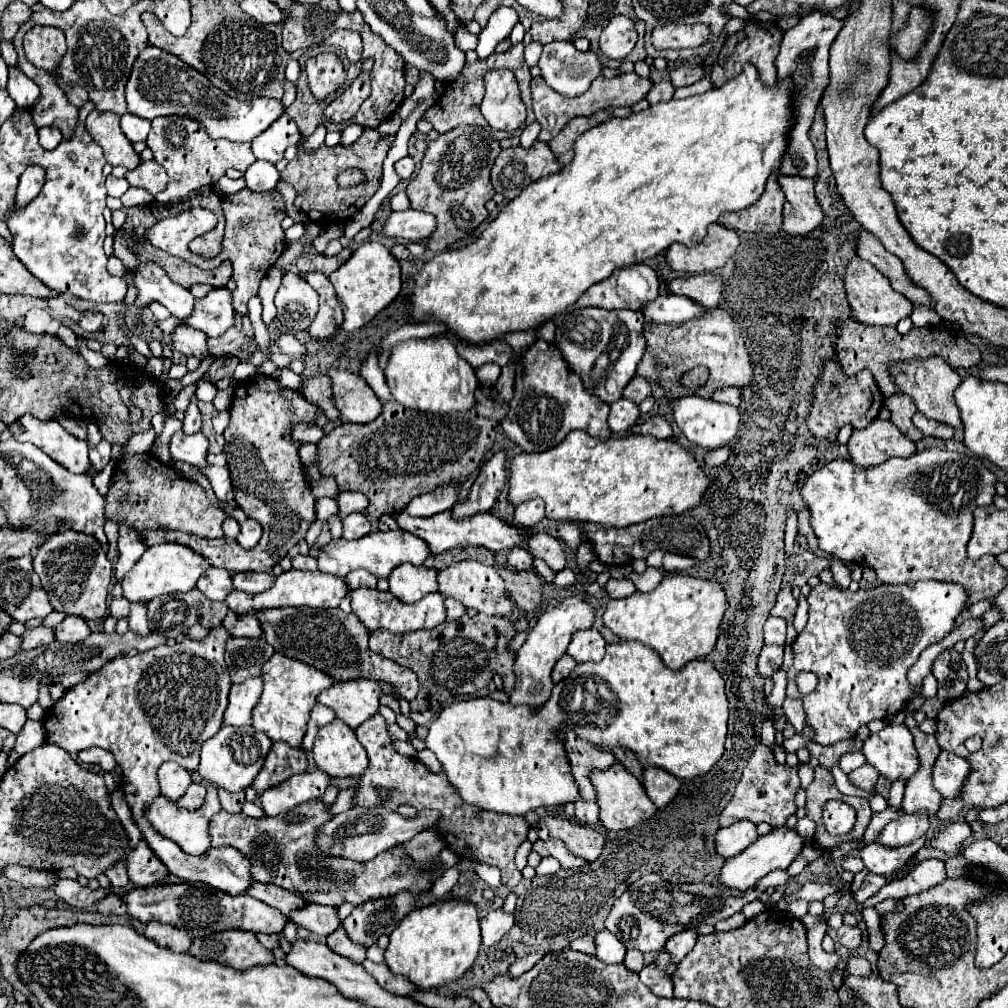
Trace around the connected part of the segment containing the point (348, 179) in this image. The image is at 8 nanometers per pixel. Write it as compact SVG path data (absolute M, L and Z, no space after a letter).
M350 170L350 172L344 172L344 176L338 176L338 184L342 184L342 186L354 186L362 180L364 180L364 176L358 170Z

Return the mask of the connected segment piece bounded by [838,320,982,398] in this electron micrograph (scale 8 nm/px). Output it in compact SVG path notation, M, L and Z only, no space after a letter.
M842 320L840 332L838 332L838 360L846 374L858 374L860 370L868 368L874 374L874 380L884 394L884 398L900 394L898 386L894 384L894 378L890 374L892 362L908 362L916 358L930 358L940 356L944 358L952 368L970 368L982 360L980 350L968 342L964 336L940 328L912 328L908 334L898 334L896 328L878 328L878 326L866 326L856 320Z

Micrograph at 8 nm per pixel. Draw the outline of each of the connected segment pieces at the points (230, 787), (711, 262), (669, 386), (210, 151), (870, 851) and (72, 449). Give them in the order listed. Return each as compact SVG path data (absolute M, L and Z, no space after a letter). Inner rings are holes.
M222 726L218 734L214 734L202 746L198 772L204 780L212 782L218 788L226 788L228 792L242 792L254 782L254 778L262 770L270 746L272 740L264 732L256 732L252 726L242 726L242 728Z
M710 224L704 240L692 248L684 244L672 244L666 252L668 264L684 274L702 274L722 268L728 258L740 246L740 238L734 230L720 224Z
M714 308L710 316L704 316L702 320L690 320L690 324L648 322L644 330L648 346L638 364L638 376L650 380L656 398L678 398L686 394L698 394L700 388L686 388L680 384L682 376L696 366L706 366L710 370L708 382L704 386L708 388L708 396L712 396L724 386L748 386L754 380L754 364L750 360L744 334L726 310Z
M184 116L154 118L146 144L154 152L154 160L158 164L162 164L170 176L166 190L156 196L156 200L160 204L170 204L174 200L182 200L196 188L214 186L226 174L228 168L246 172L246 168L256 160L250 150L250 144L234 144L234 142L222 140L222 138L210 140L198 122L184 118Z
M926 837L918 838L912 844L898 846L898 848L882 848L878 844L868 844L860 850L860 858L864 860L864 868L874 874L894 874L896 870L904 868L908 860L926 844Z
M26 414L8 426L18 442L36 444L52 460L66 466L70 472L86 472L92 464L88 458L88 446L84 440L68 434L56 420L40 422Z

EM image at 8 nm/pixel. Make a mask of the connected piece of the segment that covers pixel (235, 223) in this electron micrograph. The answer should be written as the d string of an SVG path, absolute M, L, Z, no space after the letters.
M248 188L222 198L222 208L226 214L226 236L222 242L222 252L212 258L204 260L194 254L186 256L186 262L192 266L198 266L202 270L214 270L222 264L222 260L230 260L234 268L232 280L236 282L236 289L232 292L234 296L234 310L240 314L248 314L248 300L258 292L260 280L266 276L266 272L272 268L272 264L280 258L284 252L284 230L280 226L282 218L286 216L284 212L284 200L282 196L274 192L250 192Z

